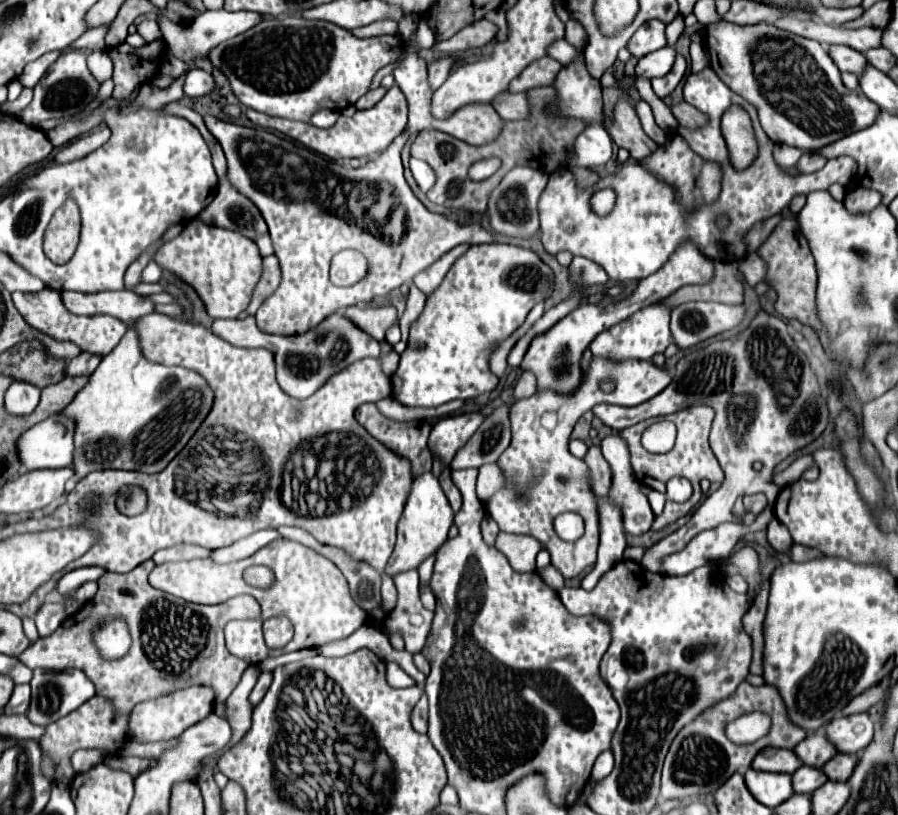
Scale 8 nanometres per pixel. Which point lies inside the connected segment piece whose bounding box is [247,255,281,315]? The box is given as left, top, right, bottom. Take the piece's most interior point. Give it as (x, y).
(270, 278)

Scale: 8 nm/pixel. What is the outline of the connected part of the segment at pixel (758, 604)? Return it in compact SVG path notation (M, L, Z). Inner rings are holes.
M765 581L761 593L755 597L753 605L749 607L747 615L745 615L745 631L753 639L753 661L751 661L753 675L763 675L763 647L765 647L763 621L765 621L765 613L767 613L768 597L769 583Z

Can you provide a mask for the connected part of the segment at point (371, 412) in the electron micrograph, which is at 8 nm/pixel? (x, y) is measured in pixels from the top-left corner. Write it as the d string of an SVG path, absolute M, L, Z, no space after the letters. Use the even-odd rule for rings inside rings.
M373 403L361 405L355 411L355 419L389 451L407 459L411 463L411 475L419 477L431 471L431 453L427 449L427 437L431 423L411 421L411 423L391 423L383 419Z

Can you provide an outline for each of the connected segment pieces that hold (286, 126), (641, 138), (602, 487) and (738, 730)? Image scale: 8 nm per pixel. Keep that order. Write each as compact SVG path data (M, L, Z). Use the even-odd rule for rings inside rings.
M393 85L375 107L365 109L365 111L357 111L353 117L339 115L339 121L329 129L317 129L309 123L271 117L271 115L259 113L255 109L247 109L247 117L255 125L261 125L267 129L277 129L277 131L293 137L295 141L319 151L321 155L325 155L329 159L351 159L351 157L367 157L373 153L381 153L405 129L407 125L407 99L399 87Z
M627 91L615 103L608 133L619 147L627 149L630 156L637 161L645 159L647 155L651 155L651 151L659 147L641 129L641 121L635 107L631 105L631 95Z
M593 445L589 447L587 455L585 455L585 463L589 467L589 487L593 491L595 497L607 497L609 489L611 489L611 467L607 463L607 459L601 455L601 447Z
M751 713L731 721L725 731L727 731L727 737L737 745L753 743L769 731L769 719L763 713Z

